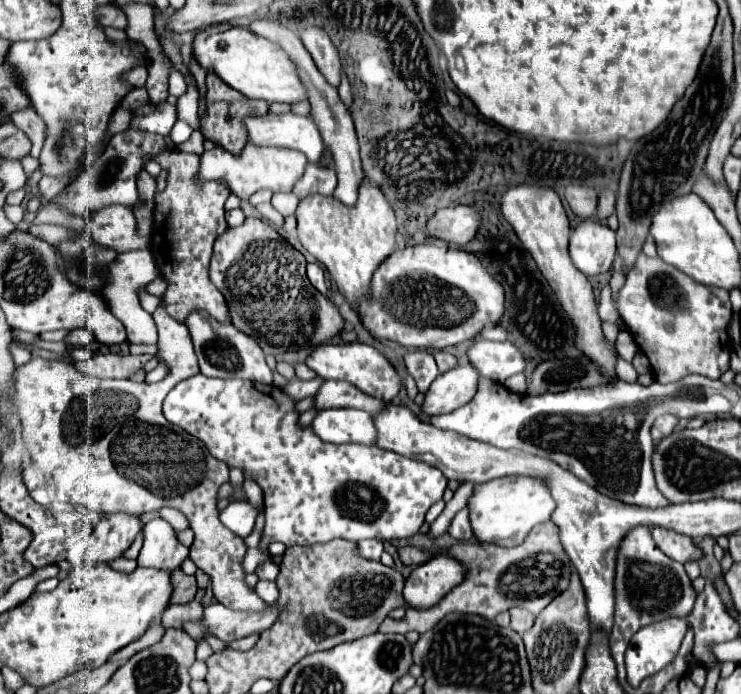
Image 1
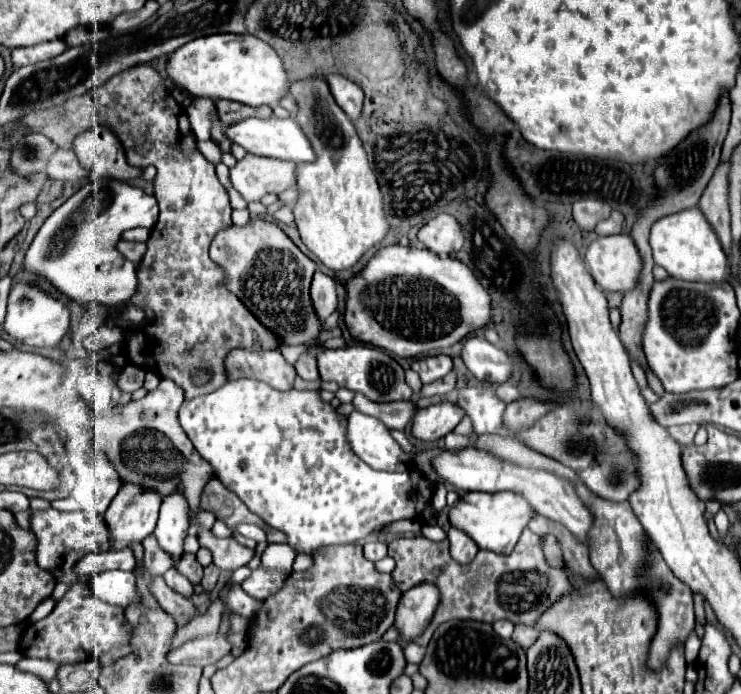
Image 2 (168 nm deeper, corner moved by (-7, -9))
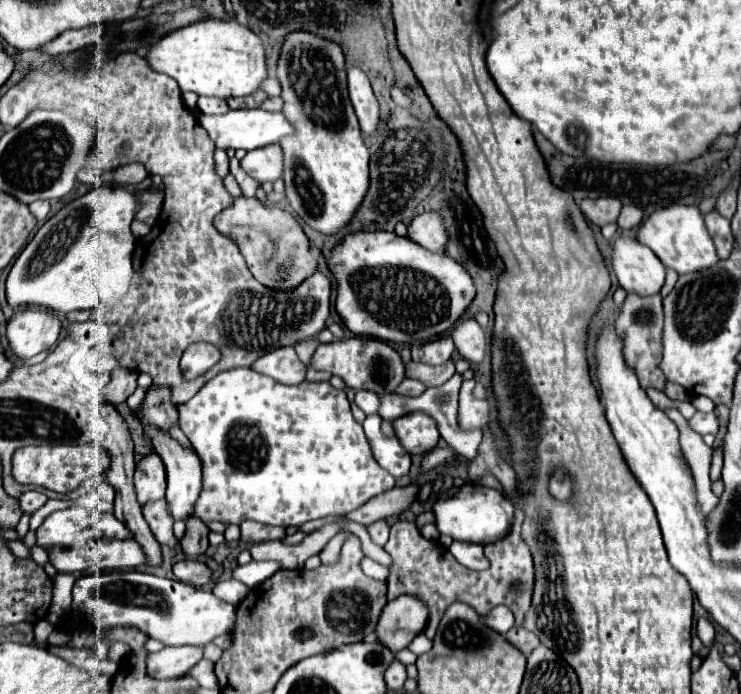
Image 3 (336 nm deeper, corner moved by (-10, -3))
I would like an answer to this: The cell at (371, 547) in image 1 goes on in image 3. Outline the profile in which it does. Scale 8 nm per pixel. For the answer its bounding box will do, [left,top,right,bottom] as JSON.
[367,520,389,546]

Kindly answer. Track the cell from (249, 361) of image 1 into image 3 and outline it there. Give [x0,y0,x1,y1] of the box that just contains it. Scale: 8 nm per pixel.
[253,346,307,384]

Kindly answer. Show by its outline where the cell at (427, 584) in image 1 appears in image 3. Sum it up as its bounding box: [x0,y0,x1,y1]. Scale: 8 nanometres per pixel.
[377,594,429,652]

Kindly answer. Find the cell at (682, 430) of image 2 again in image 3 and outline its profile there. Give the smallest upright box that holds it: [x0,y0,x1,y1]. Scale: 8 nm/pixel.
[689,412,719,436]

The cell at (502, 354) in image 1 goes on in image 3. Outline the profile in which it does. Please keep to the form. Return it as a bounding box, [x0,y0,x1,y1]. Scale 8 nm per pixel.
[453,320,485,364]

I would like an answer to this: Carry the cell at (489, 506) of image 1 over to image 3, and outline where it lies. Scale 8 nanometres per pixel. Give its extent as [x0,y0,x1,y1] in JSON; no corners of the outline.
[433,484,515,546]

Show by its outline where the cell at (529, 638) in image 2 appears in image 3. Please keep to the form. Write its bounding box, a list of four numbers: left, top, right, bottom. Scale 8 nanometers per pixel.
[505,626,539,656]

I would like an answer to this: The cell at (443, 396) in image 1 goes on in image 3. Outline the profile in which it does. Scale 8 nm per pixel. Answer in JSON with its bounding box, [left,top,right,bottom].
[393,412,439,454]

